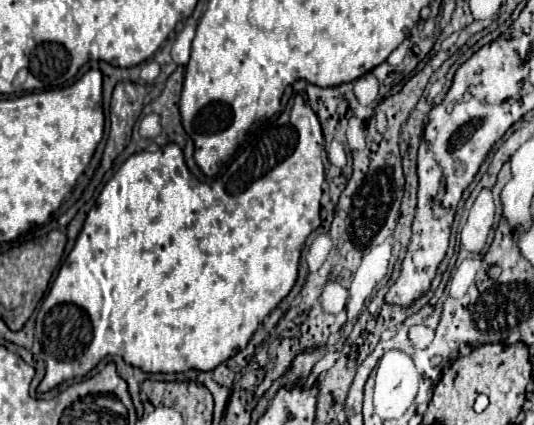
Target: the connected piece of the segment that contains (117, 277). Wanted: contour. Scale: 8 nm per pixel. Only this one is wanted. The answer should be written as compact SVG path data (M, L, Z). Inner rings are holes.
M295 96L287 108L271 122L259 124L251 136L243 142L241 152L231 160L227 170L213 180L213 184L199 182L187 168L183 160L183 150L177 144L167 144L157 152L137 152L131 154L125 164L113 174L113 178L105 184L101 194L97 196L95 205L87 214L83 230L77 236L77 242L65 262L61 264L47 298L43 300L37 322L35 322L35 338L41 342L45 352L47 376L37 386L39 392L49 392L51 388L59 386L61 382L85 376L93 366L99 364L105 356L121 356L127 364L141 368L143 372L185 372L191 368L197 370L213 370L227 358L235 356L239 350L247 346L253 332L259 328L263 318L291 292L297 280L299 256L307 236L319 228L319 200L325 182L325 168L323 168L323 132L317 120L317 114L309 108L309 104Z

